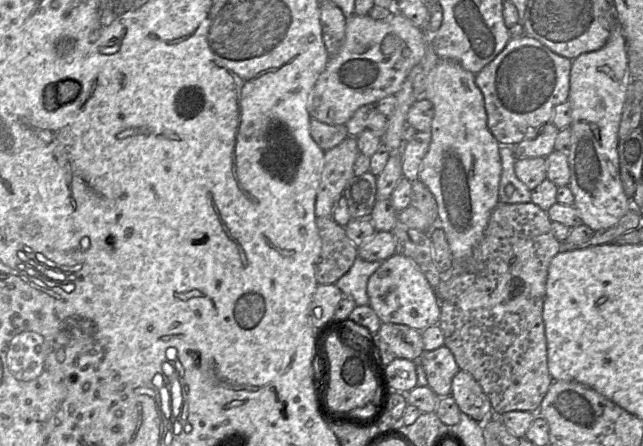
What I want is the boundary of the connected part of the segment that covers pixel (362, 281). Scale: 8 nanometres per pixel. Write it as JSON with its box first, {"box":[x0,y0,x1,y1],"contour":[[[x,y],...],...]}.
{"box":[335,257,383,306],"contour":[[[357,257],[351,268],[335,285],[343,296],[351,297],[356,306],[369,305],[367,282],[369,277],[381,266],[383,261],[366,261]]]}

